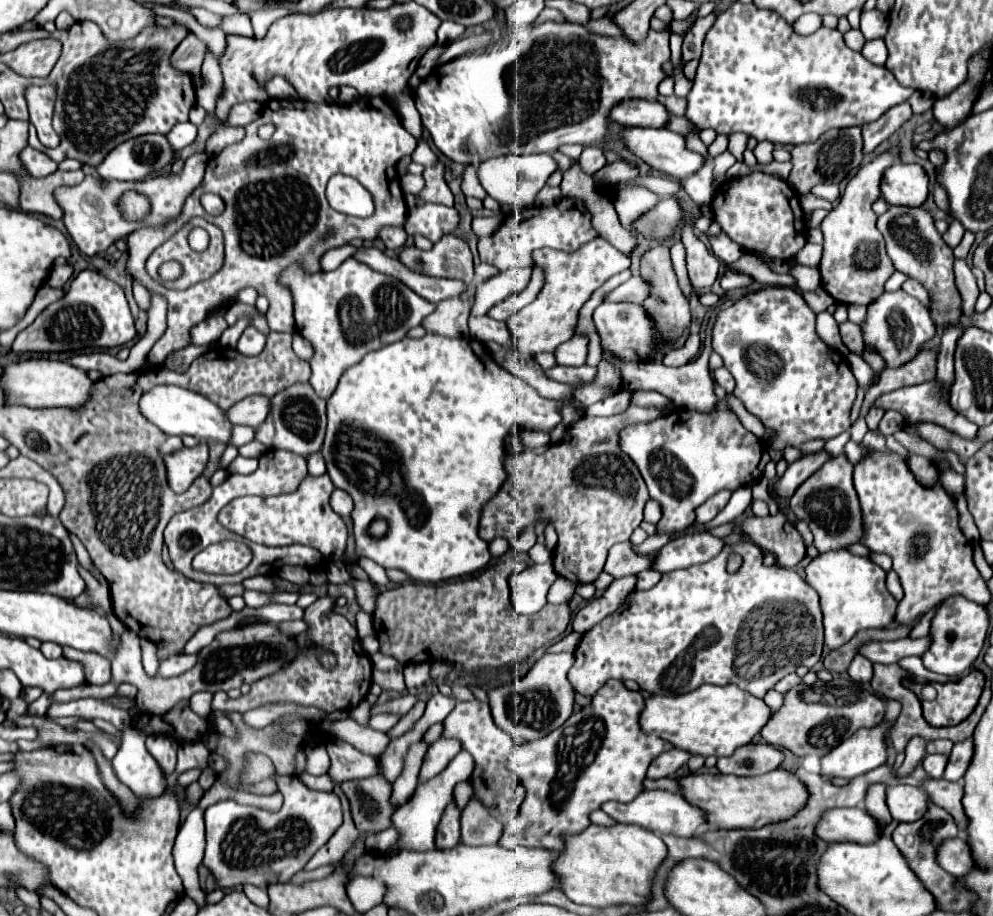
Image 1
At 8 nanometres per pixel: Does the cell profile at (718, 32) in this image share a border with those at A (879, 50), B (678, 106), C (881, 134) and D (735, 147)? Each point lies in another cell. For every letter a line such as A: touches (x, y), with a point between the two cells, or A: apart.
A: touches (869, 60)
B: touches (685, 106)
C: touches (883, 113)
D: touches (740, 132)

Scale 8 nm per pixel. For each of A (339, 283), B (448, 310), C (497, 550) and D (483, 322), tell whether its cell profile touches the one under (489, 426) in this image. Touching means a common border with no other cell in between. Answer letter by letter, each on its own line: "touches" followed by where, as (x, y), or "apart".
A: touches (360, 361)
B: touches (448, 337)
C: touches (489, 551)
D: touches (477, 339)

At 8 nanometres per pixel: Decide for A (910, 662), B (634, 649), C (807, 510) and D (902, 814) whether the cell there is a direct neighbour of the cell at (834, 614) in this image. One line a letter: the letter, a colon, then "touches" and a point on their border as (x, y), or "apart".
A: apart
B: touches (820, 609)
C: touches (833, 550)
D: apart

